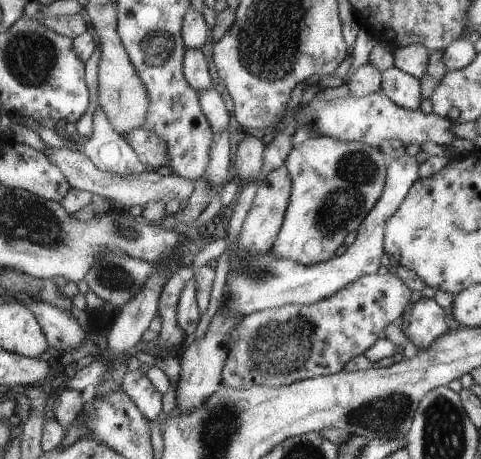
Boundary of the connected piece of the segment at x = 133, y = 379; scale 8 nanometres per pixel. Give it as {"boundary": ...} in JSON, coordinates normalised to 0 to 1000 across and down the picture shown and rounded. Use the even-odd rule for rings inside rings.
{"boundary":[[[297,806],[264,808],[252,826],[252,845],[304,913],[318,917],[326,908],[337,858],[322,850]]]}

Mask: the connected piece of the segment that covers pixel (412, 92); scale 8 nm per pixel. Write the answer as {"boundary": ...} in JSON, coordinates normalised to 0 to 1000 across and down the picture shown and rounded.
{"boundary":[[[821,146],[802,148],[790,163],[790,194],[825,231],[846,240],[871,237],[879,207],[873,205],[869,172]]]}

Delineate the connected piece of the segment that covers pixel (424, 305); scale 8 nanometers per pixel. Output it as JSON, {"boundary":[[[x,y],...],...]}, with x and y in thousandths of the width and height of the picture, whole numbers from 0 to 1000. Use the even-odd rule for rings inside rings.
{"boundary":[[[873,647],[857,662],[857,675],[838,680],[830,706],[838,728],[869,763],[886,760],[896,743],[927,725],[929,706],[921,695],[923,671],[898,651]]]}

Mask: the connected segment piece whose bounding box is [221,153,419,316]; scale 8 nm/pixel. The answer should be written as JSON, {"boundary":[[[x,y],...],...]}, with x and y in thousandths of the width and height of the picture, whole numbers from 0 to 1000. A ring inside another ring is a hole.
{"boundary":[[[838,333],[805,355],[805,383],[790,431],[773,449],[746,497],[738,501],[738,523],[713,553],[696,562],[632,577],[605,564],[570,560],[563,547],[543,551],[538,558],[526,551],[509,551],[501,558],[495,545],[484,540],[474,564],[470,617],[459,651],[470,645],[470,667],[480,678],[509,688],[530,678],[599,662],[640,664],[688,645],[705,625],[744,601],[784,595],[784,584],[790,580],[788,562],[798,551],[794,538],[798,488],[834,444],[850,407],[869,386],[869,353],[861,340]]]}

